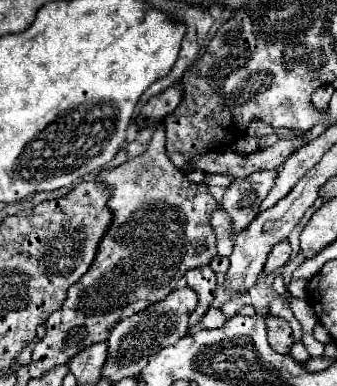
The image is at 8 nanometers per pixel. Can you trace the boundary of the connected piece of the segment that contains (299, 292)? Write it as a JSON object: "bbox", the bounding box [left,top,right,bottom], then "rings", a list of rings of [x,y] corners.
{"bbox":[287,279,308,298],"rings":[[[298,279],[298,280],[292,280],[287,287],[292,296],[296,298],[306,298],[307,286],[308,286],[308,280]]]}

